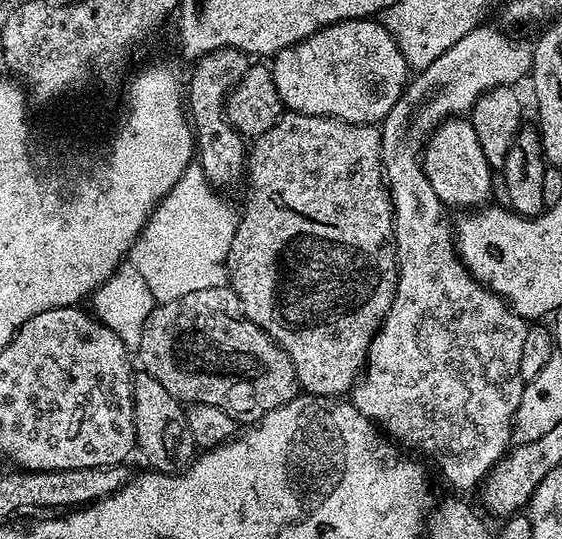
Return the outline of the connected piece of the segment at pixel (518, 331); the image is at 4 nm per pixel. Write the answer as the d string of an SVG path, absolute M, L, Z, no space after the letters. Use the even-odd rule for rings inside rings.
M479 25L475 29L471 29L471 33L467 33L467 37L462 37L460 41L455 41L455 45L451 45L451 49L447 49L447 53L443 53L443 57L435 57L435 61L431 61L431 65L427 65L427 69L420 72L414 78L417 80L414 83L412 80L406 86L399 97L399 101L395 101L391 113L387 113L387 117L381 120L379 124L381 133L381 170L385 176L385 185L389 188L389 199L393 202L393 242L397 245L397 288L393 294L391 307L385 315L385 319L373 335L373 340L369 346L369 358L365 361L363 381L358 382L351 392L351 402L355 405L355 409L359 409L359 413L363 413L365 417L372 419L384 434L388 435L390 439L398 444L404 445L406 448L408 448L407 446L414 447L418 451L418 453L416 452L418 456L426 455L426 457L421 456L426 460L433 459L434 465L441 470L442 477L451 486L458 487L459 490L457 491L461 493L471 490L476 483L478 486L485 476L488 475L491 468L505 456L506 451L510 450L513 418L519 409L519 401L523 397L523 389L525 388L525 383L521 377L521 370L519 369L519 361L523 357L523 341L525 340L525 332L527 330L526 320L520 319L505 300L499 298L494 291L488 291L465 268L463 261L457 256L454 224L452 222L448 223L445 220L447 207L441 202L441 199L435 193L435 189L431 189L431 181L427 181L423 166L423 152L426 142L432 131L440 123L445 122L450 117L461 117L466 113L472 112L480 95L484 95L486 91L492 91L494 87L516 84L516 79L524 71L526 74L532 68L533 47L530 44L520 43L519 40L512 39L511 36L504 35L503 32L496 31L493 27L485 26Z

